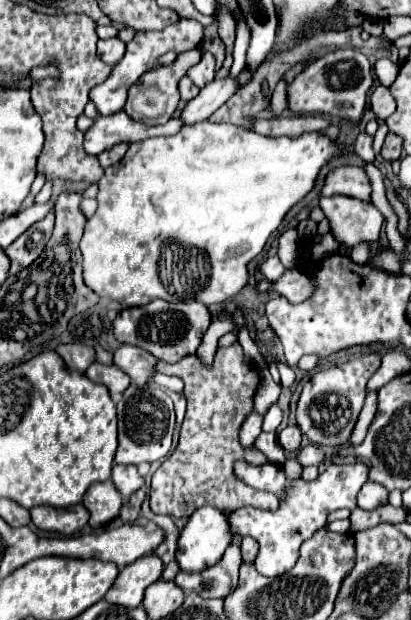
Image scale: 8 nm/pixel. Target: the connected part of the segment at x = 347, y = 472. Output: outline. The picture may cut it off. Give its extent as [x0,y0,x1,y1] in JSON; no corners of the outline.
[228,461,368,577]

